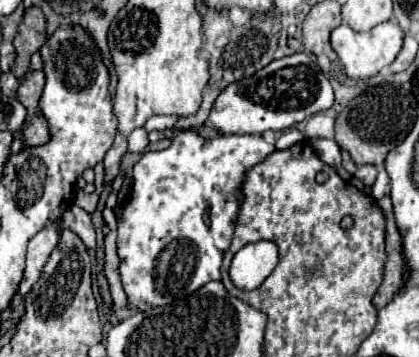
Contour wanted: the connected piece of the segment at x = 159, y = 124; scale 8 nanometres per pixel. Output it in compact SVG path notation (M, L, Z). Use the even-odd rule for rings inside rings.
M169 115L169 117L151 117L151 119L145 123L145 129L147 129L147 131L165 131L165 129L171 129L177 119L179 119L177 115Z

